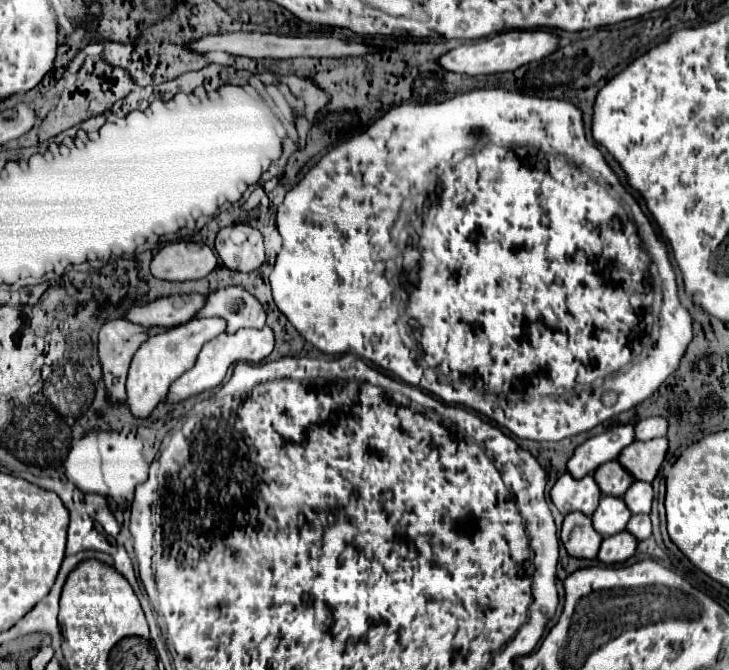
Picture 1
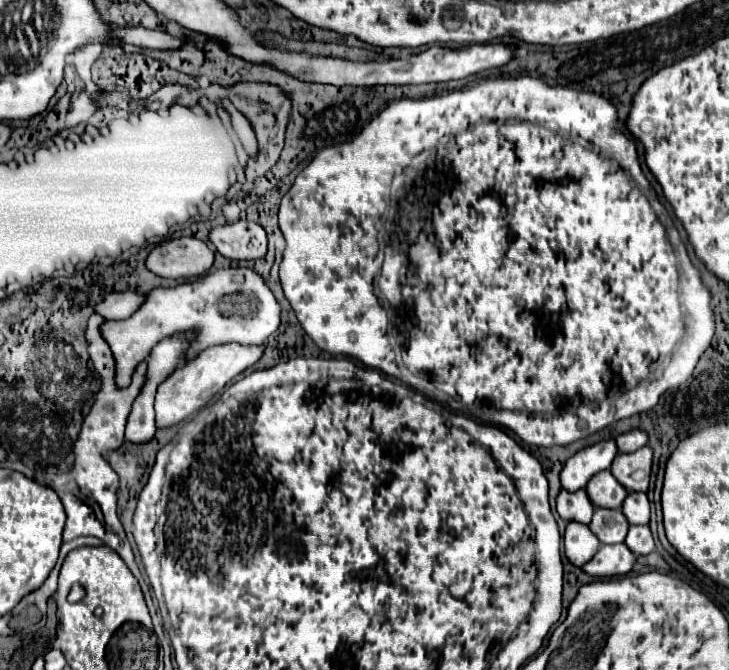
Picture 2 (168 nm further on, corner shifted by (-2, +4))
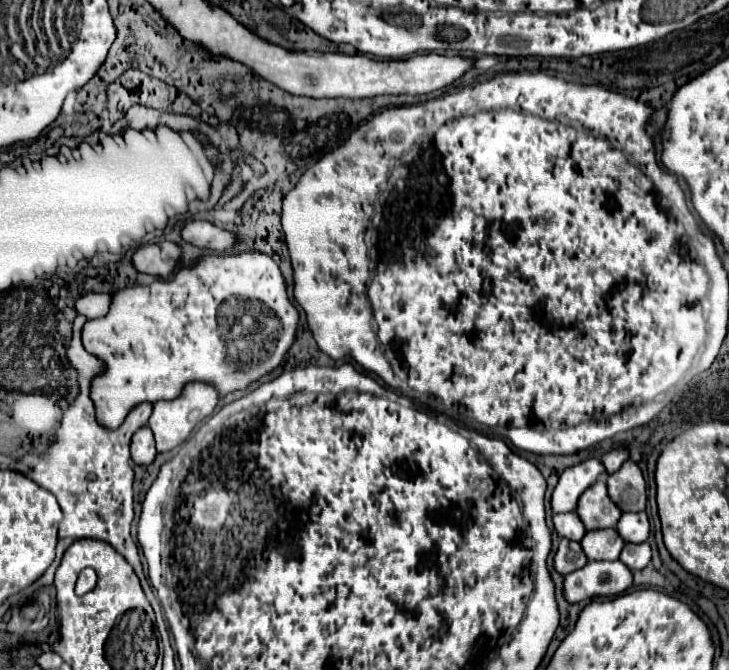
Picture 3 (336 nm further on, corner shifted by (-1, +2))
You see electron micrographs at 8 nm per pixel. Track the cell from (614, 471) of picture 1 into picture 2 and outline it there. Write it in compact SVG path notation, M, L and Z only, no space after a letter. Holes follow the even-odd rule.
M600 471L596 477L590 479L586 485L586 495L596 509L620 509L628 491L620 487L610 471Z

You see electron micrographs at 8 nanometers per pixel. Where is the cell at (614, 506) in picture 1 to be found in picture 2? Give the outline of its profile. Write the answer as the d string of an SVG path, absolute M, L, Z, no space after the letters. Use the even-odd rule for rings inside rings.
M596 509L588 527L604 545L624 543L628 533L628 521L624 521L624 515L620 511L608 509Z

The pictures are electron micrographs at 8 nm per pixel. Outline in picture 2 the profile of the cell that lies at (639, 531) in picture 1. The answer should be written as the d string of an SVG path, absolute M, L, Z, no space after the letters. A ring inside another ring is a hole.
M640 525L630 527L624 543L634 555L648 555L654 551L654 539L648 527L640 527Z

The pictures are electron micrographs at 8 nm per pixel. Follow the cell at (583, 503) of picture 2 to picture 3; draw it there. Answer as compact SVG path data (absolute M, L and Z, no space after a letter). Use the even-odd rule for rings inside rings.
M575 511L555 513L553 515L553 525L555 525L557 533L561 537L567 537L567 539L581 541L581 537L585 535L585 525L583 525L583 521L579 519L579 515Z

